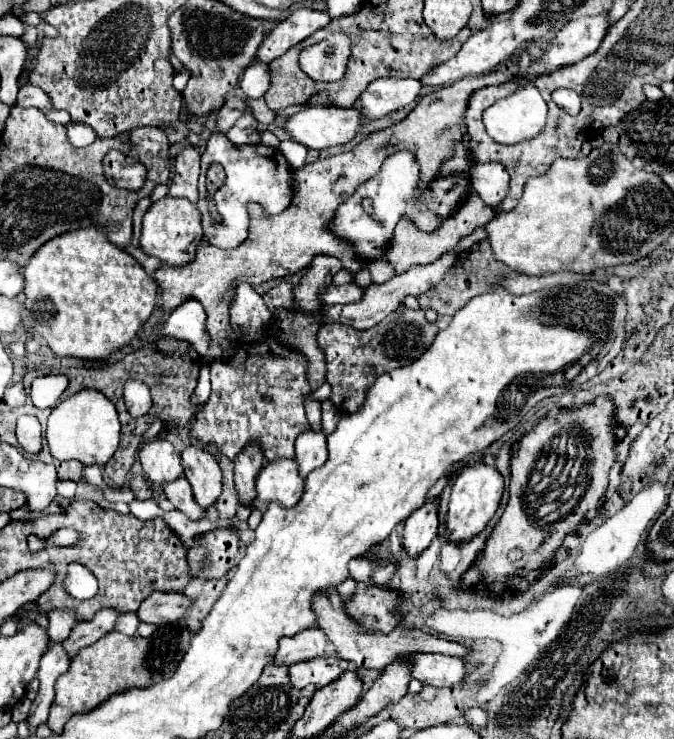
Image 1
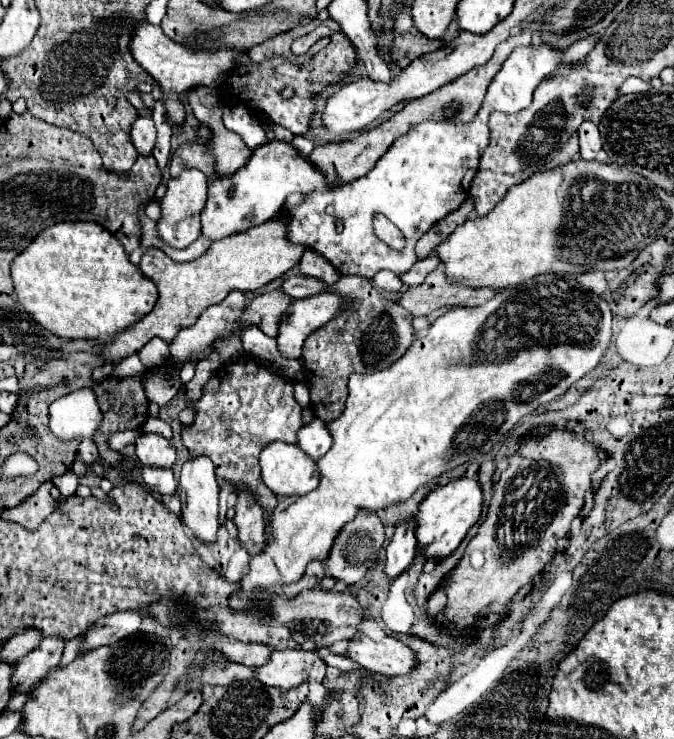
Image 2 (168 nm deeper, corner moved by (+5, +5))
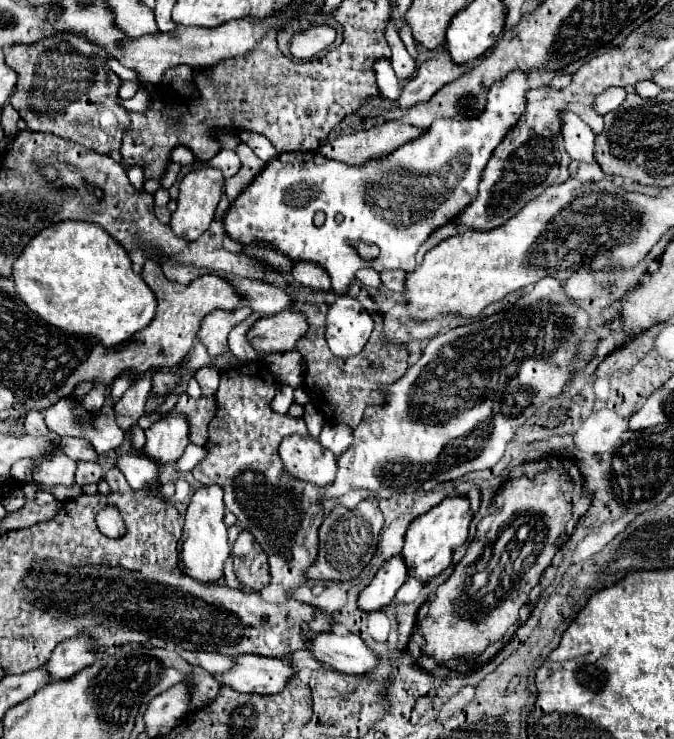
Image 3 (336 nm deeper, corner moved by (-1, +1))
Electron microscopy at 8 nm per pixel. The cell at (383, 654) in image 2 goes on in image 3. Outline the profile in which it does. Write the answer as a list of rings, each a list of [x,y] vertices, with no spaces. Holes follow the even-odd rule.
[[[319,634],[309,644],[309,650],[321,664],[343,674],[367,674],[379,666],[379,656],[357,634]]]

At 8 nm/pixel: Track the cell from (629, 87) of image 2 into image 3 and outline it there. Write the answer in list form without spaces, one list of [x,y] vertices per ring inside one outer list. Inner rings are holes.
[[[607,88],[599,98],[595,98],[595,108],[599,114],[607,114],[611,110],[617,110],[627,98],[627,92],[623,88]]]

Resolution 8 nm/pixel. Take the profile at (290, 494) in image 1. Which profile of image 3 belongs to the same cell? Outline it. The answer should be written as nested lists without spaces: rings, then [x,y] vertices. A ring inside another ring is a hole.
[[[297,434],[287,436],[279,446],[279,456],[281,456],[285,470],[291,476],[295,476],[297,480],[303,480],[303,482],[319,486],[319,488],[323,488],[335,480],[335,474],[337,474],[335,456],[329,450],[323,450],[323,446],[311,436],[297,436]]]

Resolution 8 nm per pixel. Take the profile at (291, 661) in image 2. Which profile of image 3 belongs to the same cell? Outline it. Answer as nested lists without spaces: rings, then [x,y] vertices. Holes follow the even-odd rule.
[[[257,654],[237,656],[237,664],[231,672],[217,674],[221,684],[227,684],[239,692],[277,694],[293,676],[293,666],[281,658],[267,658]]]

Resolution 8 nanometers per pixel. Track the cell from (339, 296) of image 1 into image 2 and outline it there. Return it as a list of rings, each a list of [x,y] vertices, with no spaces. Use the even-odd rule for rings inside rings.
[[[291,276],[283,282],[283,292],[287,296],[291,296],[293,300],[307,298],[307,296],[319,294],[323,290],[327,290],[325,284],[319,284],[319,280],[311,280],[311,278],[305,278],[305,276]]]

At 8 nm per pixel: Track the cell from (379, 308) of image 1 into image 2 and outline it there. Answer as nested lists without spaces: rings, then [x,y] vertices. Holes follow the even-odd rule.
[[[321,292],[289,304],[287,312],[279,320],[279,334],[277,334],[279,352],[283,352],[283,356],[287,358],[299,360],[305,338],[315,328],[327,324],[341,308],[343,300],[329,292]]]

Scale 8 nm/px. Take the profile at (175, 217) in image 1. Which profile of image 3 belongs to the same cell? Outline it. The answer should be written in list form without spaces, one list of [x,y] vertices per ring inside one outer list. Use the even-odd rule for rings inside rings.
[[[205,168],[205,170],[185,174],[185,178],[179,184],[177,210],[173,212],[171,224],[169,224],[173,228],[173,232],[185,240],[197,240],[209,228],[221,194],[223,194],[223,176],[219,170]]]

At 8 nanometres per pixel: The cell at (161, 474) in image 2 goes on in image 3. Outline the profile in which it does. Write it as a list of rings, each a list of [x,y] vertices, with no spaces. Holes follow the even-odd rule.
[[[123,454],[117,460],[117,468],[123,472],[133,490],[159,484],[159,466],[143,454]]]

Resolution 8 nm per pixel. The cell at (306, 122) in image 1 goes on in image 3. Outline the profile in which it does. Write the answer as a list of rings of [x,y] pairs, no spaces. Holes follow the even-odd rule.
[[[439,52],[437,56],[427,58],[419,64],[419,72],[415,72],[403,86],[399,100],[393,102],[395,108],[407,110],[419,102],[431,100],[445,84],[461,78],[467,72],[467,64],[457,64],[451,60],[449,52]]]

